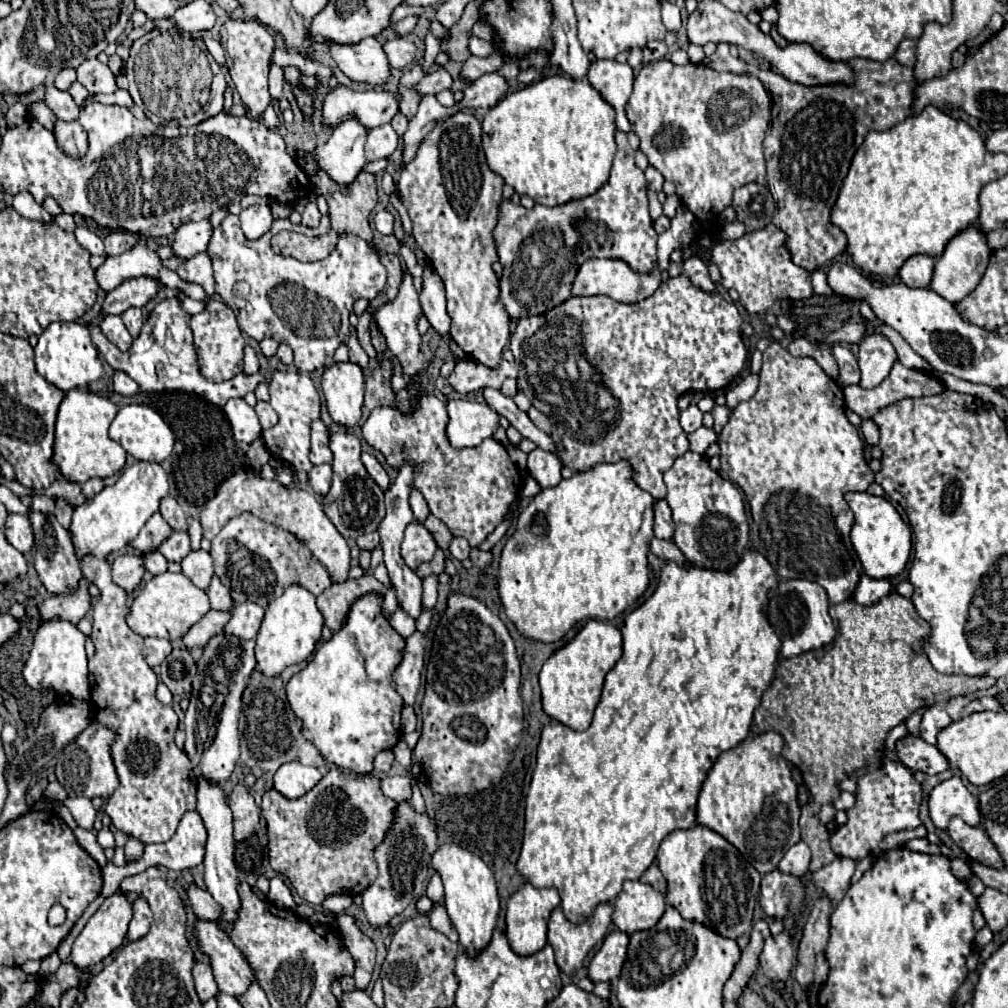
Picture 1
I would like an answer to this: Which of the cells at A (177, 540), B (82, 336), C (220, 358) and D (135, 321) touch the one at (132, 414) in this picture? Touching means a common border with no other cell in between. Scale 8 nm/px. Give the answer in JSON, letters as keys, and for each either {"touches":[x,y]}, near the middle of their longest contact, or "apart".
{"A":"apart","B":"apart","C":"apart","D":"apart"}

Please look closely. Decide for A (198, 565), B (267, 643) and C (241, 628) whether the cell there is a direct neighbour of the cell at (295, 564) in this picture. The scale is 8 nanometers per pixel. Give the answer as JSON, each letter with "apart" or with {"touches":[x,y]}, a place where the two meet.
{"A":{"touches":[212,562]},"B":{"touches":[289,586]},"C":{"touches":[251,601]}}

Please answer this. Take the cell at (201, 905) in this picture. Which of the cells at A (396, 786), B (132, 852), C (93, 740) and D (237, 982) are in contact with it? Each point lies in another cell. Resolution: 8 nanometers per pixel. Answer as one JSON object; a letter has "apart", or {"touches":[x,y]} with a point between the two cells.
{"A":"apart","B":"apart","C":"apart","D":{"touches":[207,920]}}

